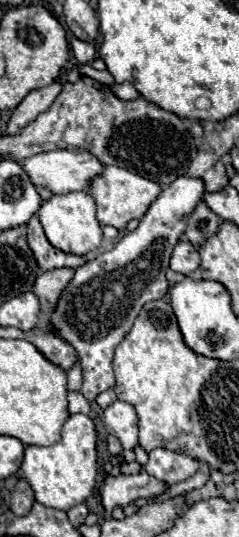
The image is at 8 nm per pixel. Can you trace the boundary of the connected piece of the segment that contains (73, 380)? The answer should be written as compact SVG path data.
M76 363L68 373L68 391L80 391L80 389L82 389L82 373Z

